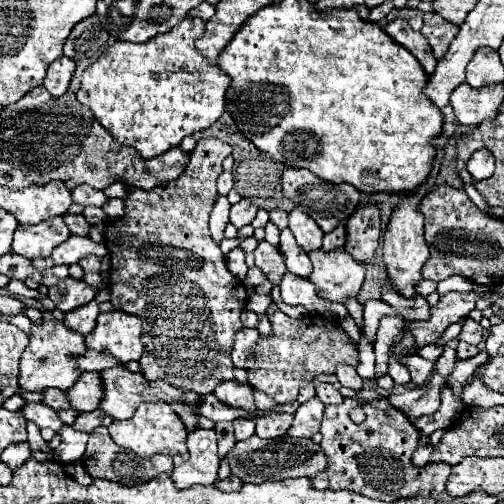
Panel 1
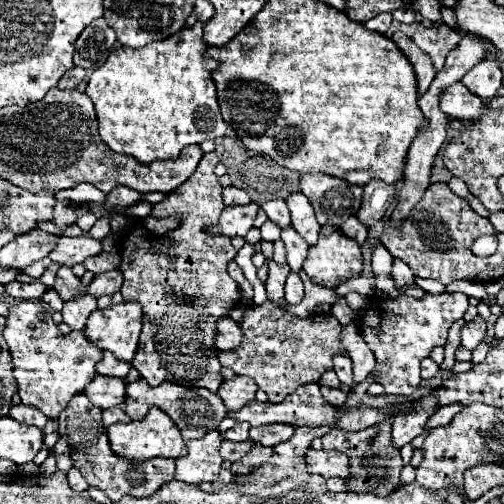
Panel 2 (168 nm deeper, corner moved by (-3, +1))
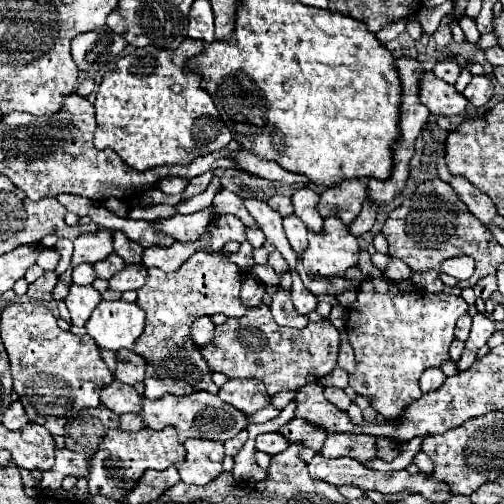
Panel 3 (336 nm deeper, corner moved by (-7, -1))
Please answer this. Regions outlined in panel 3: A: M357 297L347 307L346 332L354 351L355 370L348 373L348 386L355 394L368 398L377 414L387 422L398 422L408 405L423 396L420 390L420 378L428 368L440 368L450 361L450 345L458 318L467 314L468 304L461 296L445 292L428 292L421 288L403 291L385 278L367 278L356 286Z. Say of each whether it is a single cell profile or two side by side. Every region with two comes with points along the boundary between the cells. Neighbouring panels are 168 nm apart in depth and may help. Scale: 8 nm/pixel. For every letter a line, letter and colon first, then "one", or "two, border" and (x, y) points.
A: one

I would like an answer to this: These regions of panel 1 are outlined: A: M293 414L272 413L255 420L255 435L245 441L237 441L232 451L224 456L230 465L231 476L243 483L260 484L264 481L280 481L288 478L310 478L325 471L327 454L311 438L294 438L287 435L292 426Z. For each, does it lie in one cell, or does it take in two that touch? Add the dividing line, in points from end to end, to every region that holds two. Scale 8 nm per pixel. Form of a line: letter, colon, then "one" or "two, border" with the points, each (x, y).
A: two, border (255, 434), (264, 439), (275, 439), (278, 436), (286, 435)

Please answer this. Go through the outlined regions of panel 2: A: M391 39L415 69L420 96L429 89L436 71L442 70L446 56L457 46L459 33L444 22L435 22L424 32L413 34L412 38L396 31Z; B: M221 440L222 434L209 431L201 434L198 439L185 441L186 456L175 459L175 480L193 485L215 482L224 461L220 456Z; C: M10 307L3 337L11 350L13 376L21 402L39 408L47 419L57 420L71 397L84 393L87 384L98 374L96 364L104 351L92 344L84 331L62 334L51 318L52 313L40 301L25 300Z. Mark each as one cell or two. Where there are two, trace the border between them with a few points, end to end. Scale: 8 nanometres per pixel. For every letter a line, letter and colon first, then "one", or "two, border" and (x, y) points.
A: two, border (412, 38), (430, 58), (435, 71)
B: one
C: one

